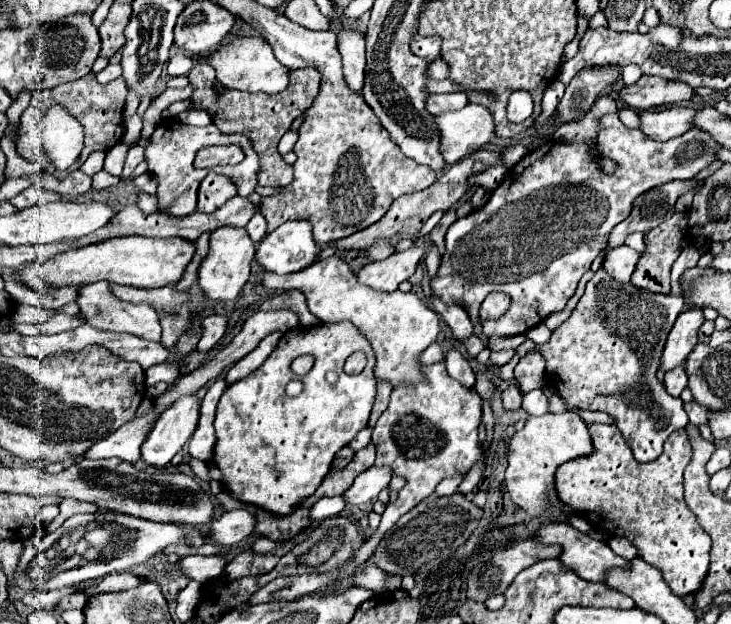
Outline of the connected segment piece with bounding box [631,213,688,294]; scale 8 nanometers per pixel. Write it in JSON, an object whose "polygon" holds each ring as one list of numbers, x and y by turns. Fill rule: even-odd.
{"polygon":[[686,213,674,214,645,236,645,250,637,262,631,282,637,288,651,292,669,294,671,291,670,271,682,251,681,240,687,228]]}

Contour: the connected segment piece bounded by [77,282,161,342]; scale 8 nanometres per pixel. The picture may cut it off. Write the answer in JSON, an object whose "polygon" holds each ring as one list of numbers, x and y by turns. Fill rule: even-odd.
{"polygon":[[95,282,95,284,87,284,79,288,79,298,77,304,81,308,81,314,85,314,87,324,97,328,97,330,109,330,109,332,127,332,133,336,139,336,143,340,161,340,161,324,157,320,157,312,151,306,135,306,129,302,121,302,117,300,111,290,109,290,109,282]]}

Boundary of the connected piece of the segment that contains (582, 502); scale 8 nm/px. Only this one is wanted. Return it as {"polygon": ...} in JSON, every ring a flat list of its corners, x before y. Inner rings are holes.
{"polygon":[[589,424,589,434,593,438,595,452,587,458,575,458,571,462,565,462,557,470,555,488,561,502,573,506,585,520,591,522,595,530,607,532,609,536,623,536,629,542,633,542,639,548,639,556,663,572,663,578,673,590,673,594,677,596,697,594,703,588,705,574,709,572,711,538,697,524,697,518,693,516,693,512,687,508,683,500,683,470,691,460,691,444,687,440,685,430,673,432,671,438,665,442,663,454,649,464,641,464,633,458,631,452,625,454,621,450,621,448,627,448,627,444,621,440,621,432,615,430,613,426]]}

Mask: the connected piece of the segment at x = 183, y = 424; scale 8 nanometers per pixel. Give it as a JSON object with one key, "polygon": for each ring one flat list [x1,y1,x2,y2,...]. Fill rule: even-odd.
{"polygon":[[197,396,179,398,163,416,141,446,141,460,149,466,163,468,183,448,197,428,199,402]]}

